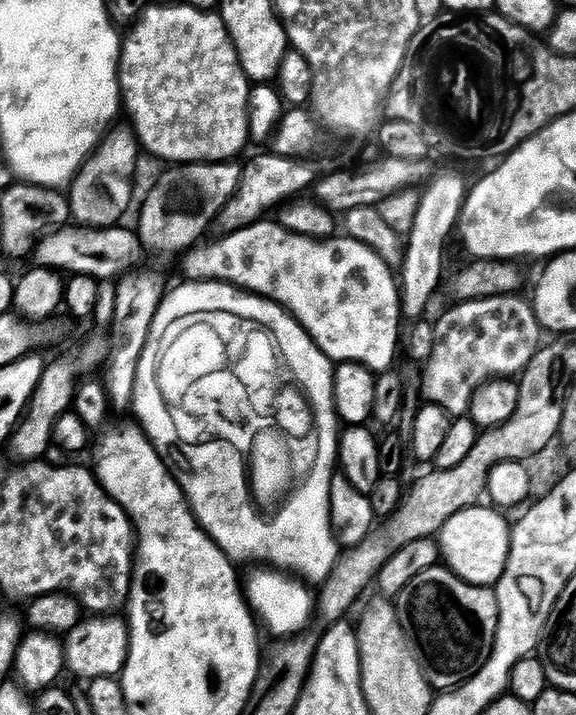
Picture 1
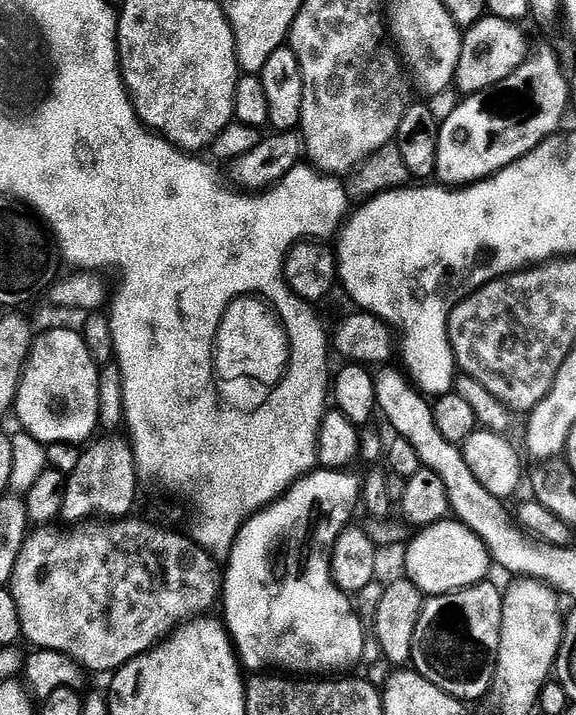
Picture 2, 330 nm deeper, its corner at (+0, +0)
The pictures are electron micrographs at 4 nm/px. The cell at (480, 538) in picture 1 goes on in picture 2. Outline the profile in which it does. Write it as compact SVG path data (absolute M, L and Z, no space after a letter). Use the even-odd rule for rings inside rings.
M445 518L439 524L427 525L412 544L407 545L405 566L407 579L415 582L428 596L441 596L459 588L481 583L488 572L488 548L465 524L455 518Z

